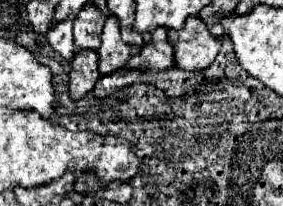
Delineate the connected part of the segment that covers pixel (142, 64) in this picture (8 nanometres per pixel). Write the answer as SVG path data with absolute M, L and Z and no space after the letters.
M159 27L153 33L153 41L145 45L139 55L133 55L127 63L131 69L155 69L155 71L167 71L175 67L175 51L171 49L171 43L167 41L167 29Z

